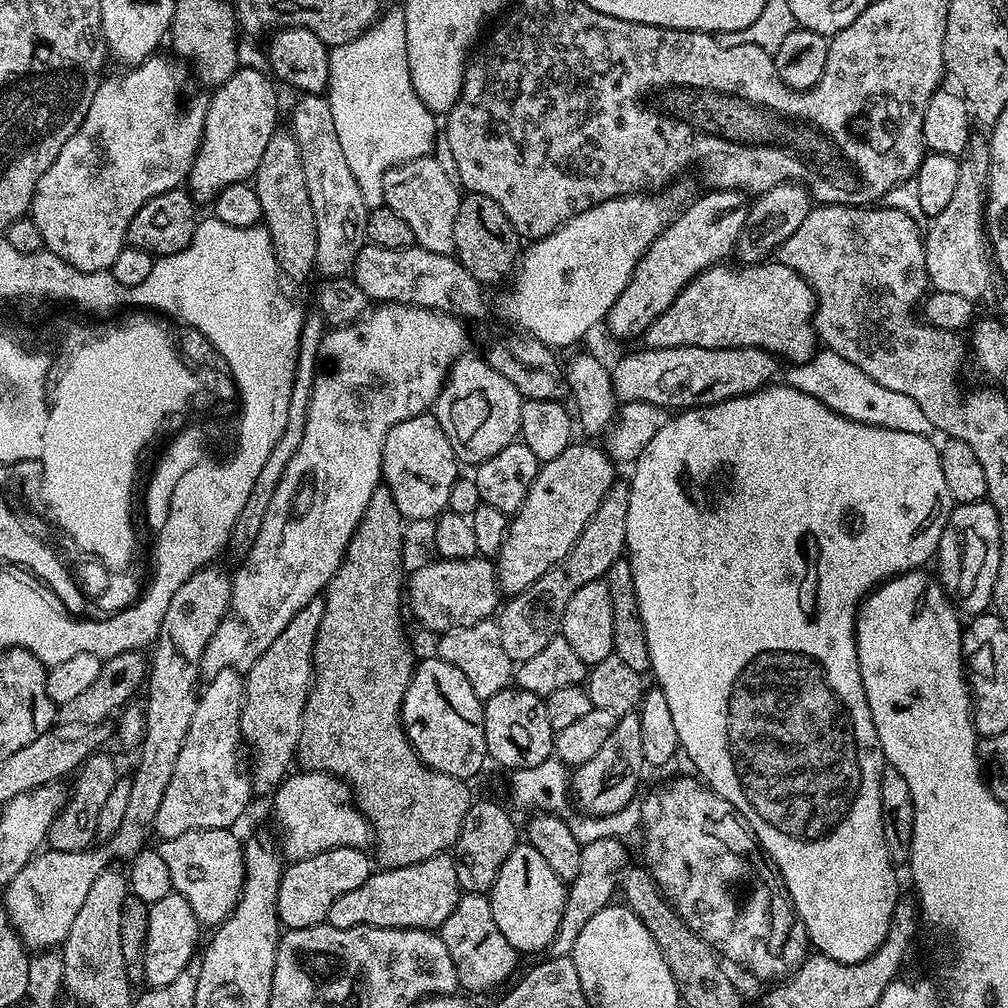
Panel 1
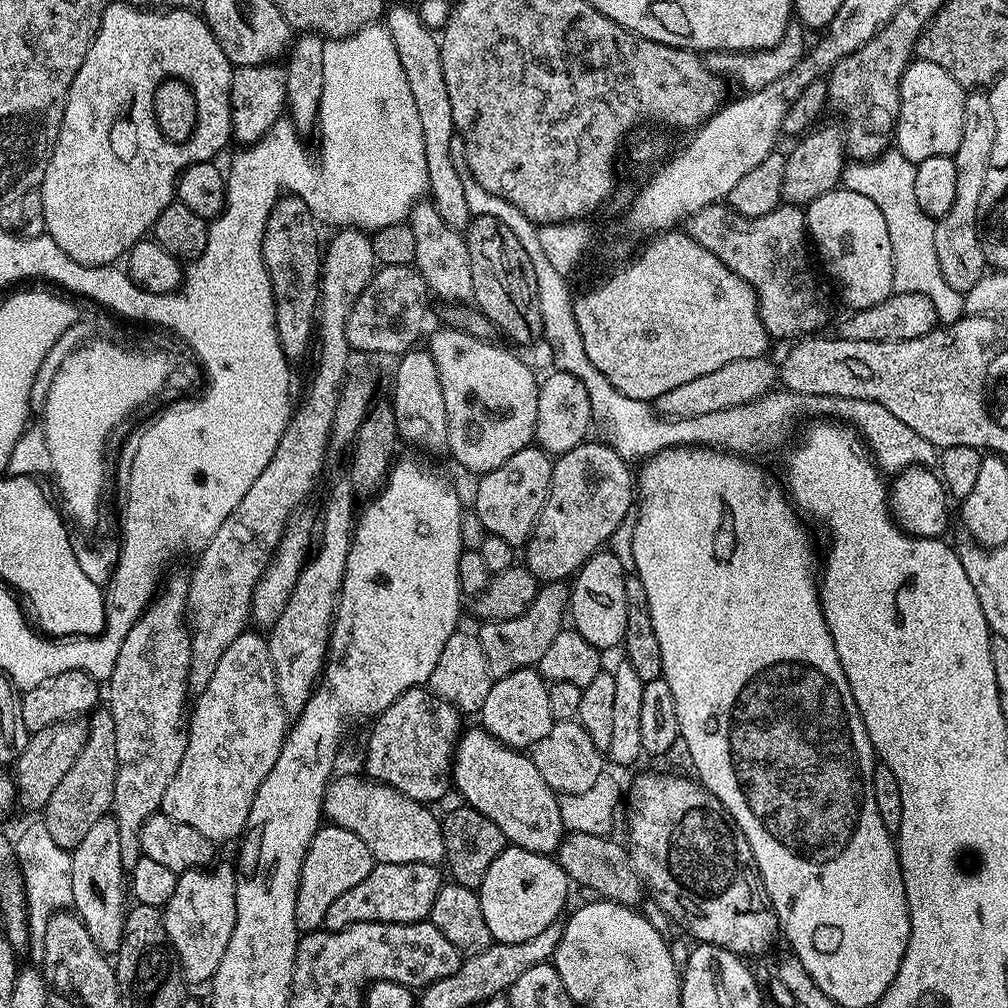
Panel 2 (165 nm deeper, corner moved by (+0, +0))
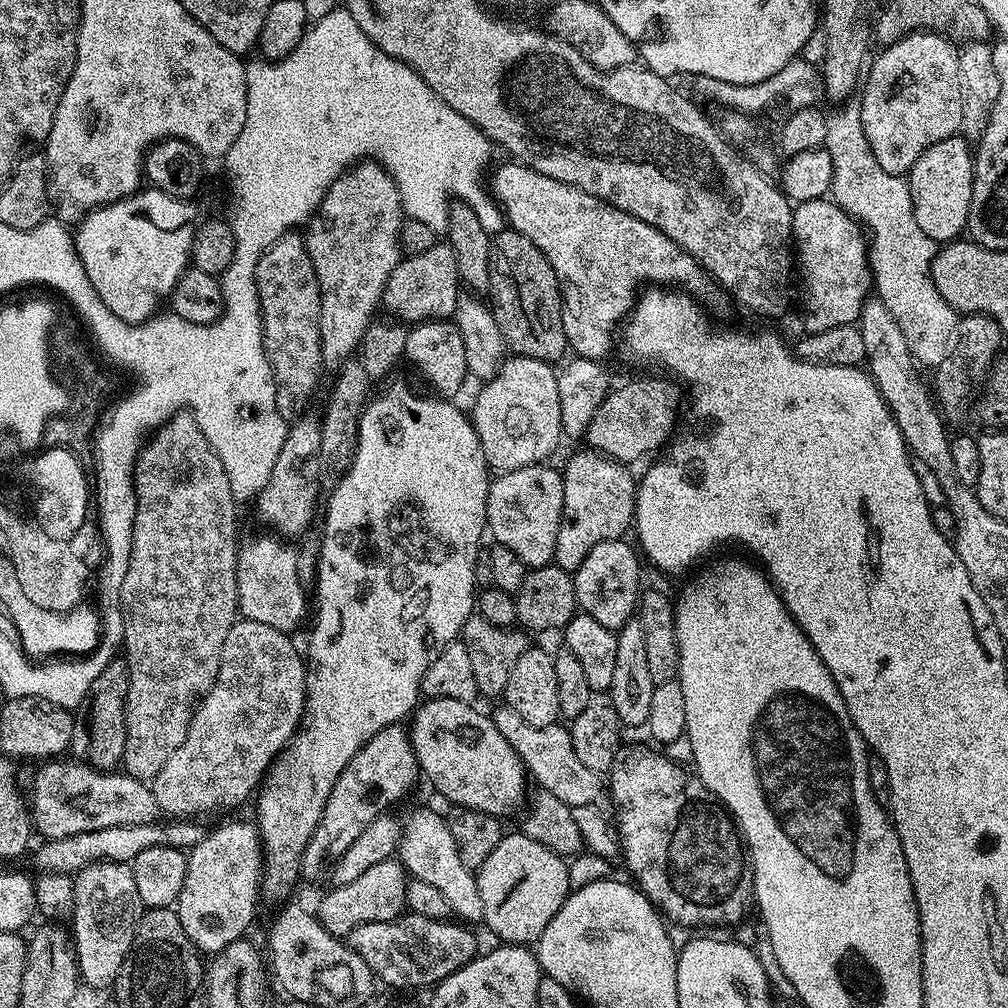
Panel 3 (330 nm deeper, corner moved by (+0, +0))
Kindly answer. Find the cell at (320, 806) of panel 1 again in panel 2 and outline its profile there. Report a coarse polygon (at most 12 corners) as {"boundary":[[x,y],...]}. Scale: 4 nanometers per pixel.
{"boundary":[[337,775],[323,815],[377,864],[444,860],[429,805],[367,775]]}

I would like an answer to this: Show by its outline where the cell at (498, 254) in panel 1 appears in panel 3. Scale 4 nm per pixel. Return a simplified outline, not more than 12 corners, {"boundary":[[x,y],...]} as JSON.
{"boundary":[[515,230],[495,233],[490,311],[515,355],[569,351],[560,279]]}

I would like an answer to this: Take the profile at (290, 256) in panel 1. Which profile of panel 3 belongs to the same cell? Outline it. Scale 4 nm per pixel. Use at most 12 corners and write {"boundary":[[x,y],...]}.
{"boundary":[[293,230],[256,264],[264,353],[286,422],[325,371],[320,287]]}

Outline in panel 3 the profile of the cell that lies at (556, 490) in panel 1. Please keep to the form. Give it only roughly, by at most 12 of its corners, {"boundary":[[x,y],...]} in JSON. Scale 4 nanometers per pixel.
{"boundary":[[598,452],[562,464],[554,563],[575,574],[633,527],[637,481]]}

